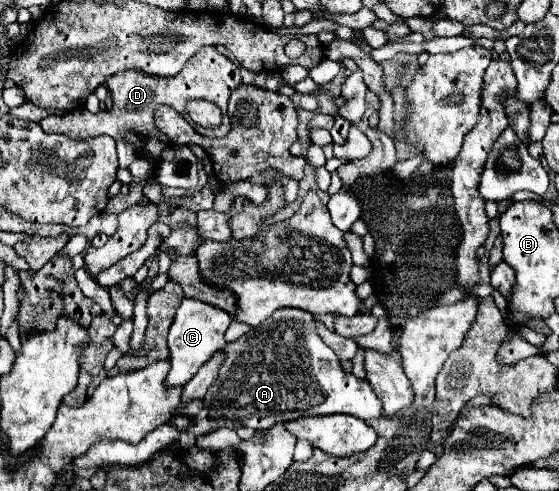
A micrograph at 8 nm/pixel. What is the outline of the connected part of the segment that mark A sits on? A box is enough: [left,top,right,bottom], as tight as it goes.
[73,308,383,468]

